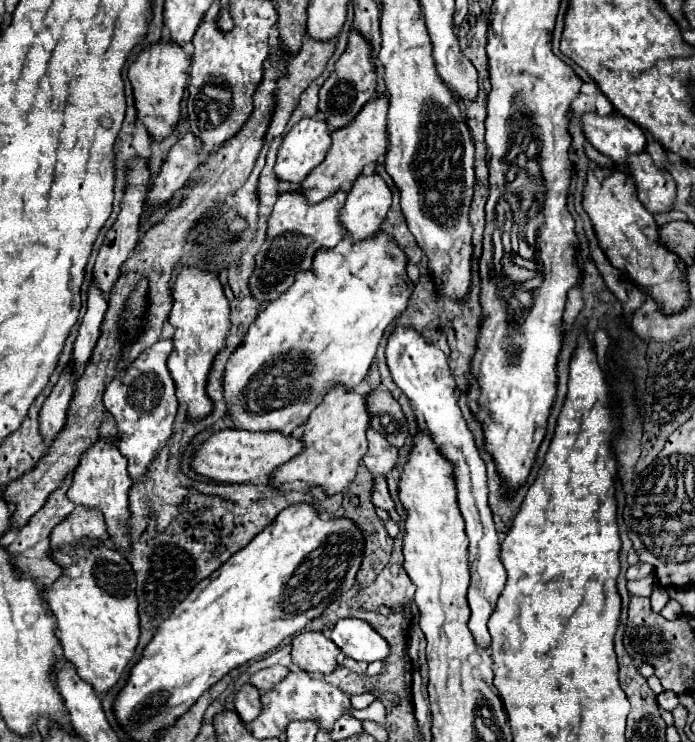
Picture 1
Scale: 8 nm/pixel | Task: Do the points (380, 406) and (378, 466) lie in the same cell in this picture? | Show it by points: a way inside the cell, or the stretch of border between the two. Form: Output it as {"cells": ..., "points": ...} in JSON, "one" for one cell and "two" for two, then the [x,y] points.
{"cells":"two","points":[[369,427],[379,432],[392,446],[398,449]]}

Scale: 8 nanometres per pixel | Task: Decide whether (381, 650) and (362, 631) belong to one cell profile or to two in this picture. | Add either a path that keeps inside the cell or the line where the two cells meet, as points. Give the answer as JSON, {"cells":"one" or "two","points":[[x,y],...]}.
{"cells":"one","points":[[367,646]]}

